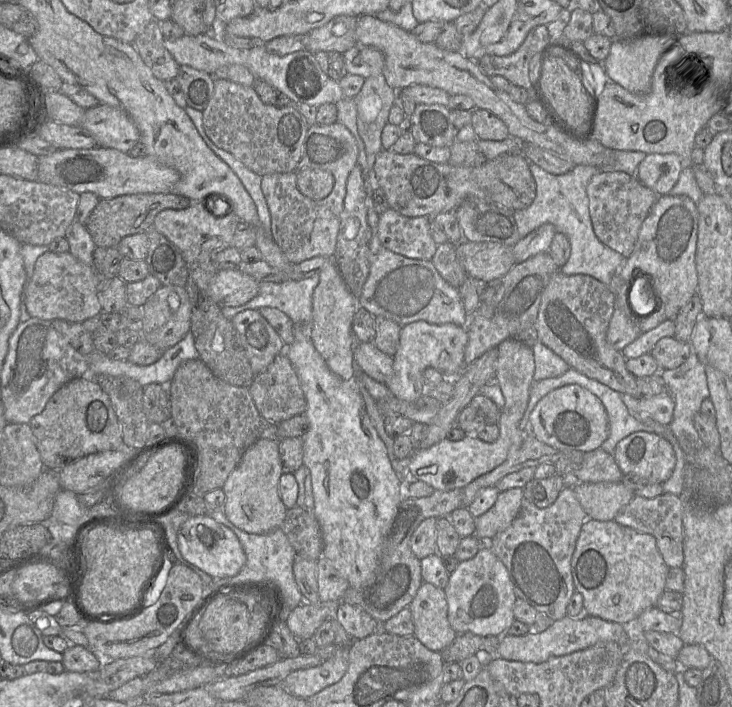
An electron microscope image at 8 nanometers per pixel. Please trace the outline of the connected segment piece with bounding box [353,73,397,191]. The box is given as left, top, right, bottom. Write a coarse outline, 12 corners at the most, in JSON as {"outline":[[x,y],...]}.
{"outline":[[384,75],[364,80],[353,98],[367,154],[367,178],[383,149],[381,135],[397,91]]}

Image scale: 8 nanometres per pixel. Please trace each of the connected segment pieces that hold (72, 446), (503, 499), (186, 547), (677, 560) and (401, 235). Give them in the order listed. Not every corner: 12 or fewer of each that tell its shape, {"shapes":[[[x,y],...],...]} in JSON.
{"shapes":[[[94,376],[29,421],[44,468],[124,447]],[[522,488],[499,493],[475,518],[475,535],[490,542],[517,517]],[[208,515],[177,533],[182,557],[212,578],[240,572],[237,536]],[[634,496],[615,521],[655,537],[670,568],[684,563],[680,496]],[[389,208],[379,240],[394,253],[432,260],[438,245],[428,216]]]}

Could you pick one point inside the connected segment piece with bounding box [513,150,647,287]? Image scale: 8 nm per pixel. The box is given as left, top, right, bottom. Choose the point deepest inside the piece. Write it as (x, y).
(561, 200)

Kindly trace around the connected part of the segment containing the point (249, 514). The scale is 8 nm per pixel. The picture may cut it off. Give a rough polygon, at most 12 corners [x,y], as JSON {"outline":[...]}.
{"outline":[[279,441],[252,444],[223,486],[234,526],[281,528]]}

